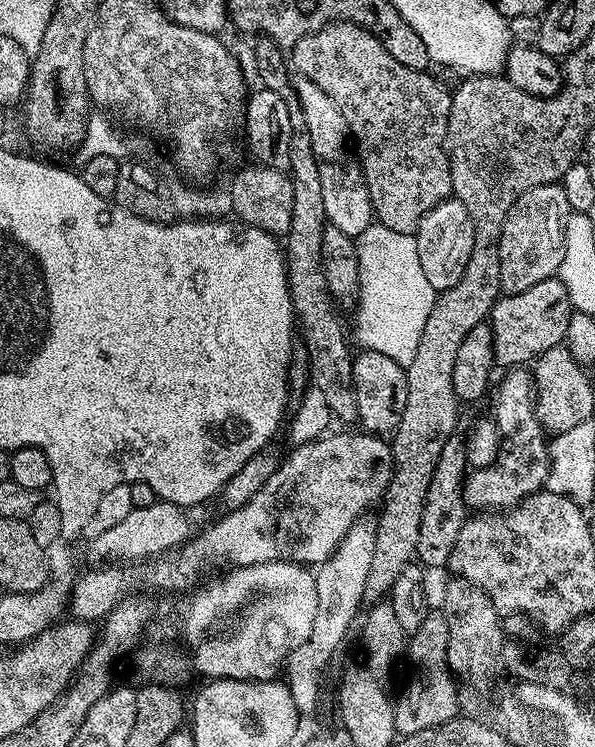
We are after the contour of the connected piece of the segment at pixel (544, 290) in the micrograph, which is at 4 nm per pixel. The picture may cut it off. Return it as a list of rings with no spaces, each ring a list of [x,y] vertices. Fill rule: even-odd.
[[[559,278],[538,282],[530,290],[501,295],[490,313],[493,361],[497,365],[524,366],[546,350],[561,347],[573,311],[566,286]]]

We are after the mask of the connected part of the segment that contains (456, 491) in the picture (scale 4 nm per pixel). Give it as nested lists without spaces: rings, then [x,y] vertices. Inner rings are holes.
[[[453,434],[446,442],[446,446],[442,446],[442,454],[438,454],[438,462],[434,466],[434,474],[430,478],[430,486],[426,490],[422,506],[422,526],[418,529],[416,560],[429,569],[430,567],[443,569],[458,542],[458,534],[466,519],[464,482],[469,468],[465,437]]]

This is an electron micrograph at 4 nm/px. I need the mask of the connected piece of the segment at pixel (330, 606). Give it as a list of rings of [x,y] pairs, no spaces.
[[[361,519],[342,538],[334,554],[322,562],[314,572],[318,586],[318,610],[314,613],[314,626],[310,626],[310,638],[302,646],[288,655],[282,672],[294,698],[294,706],[302,714],[312,712],[320,704],[320,687],[324,684],[324,671],[332,660],[332,655],[340,648],[340,643],[348,634],[352,619],[361,611],[360,603],[365,603],[366,578],[370,574],[370,562],[374,559],[376,525],[371,519]]]

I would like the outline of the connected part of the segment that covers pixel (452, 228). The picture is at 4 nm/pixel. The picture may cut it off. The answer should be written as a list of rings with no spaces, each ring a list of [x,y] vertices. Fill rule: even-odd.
[[[455,198],[438,202],[421,218],[414,233],[418,246],[418,263],[430,286],[434,286],[437,294],[445,292],[458,278],[462,278],[462,270],[466,270],[466,262],[470,262],[470,250],[474,250],[474,226],[470,214],[466,214],[466,206]]]

